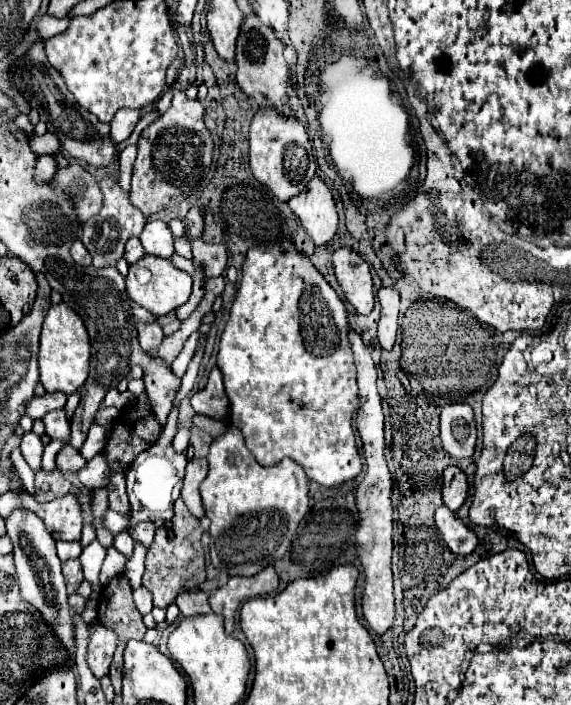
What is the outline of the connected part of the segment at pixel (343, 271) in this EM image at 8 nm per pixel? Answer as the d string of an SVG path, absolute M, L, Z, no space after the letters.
M336 249L332 255L336 279L346 295L346 299L354 305L354 309L362 315L368 315L374 307L372 295L372 275L368 263L352 249Z

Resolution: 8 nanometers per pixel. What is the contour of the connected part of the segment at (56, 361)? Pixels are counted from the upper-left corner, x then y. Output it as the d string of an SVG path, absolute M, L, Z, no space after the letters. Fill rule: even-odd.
M64 301L58 305L52 305L44 319L42 335L40 335L40 351L38 351L38 369L40 369L40 383L46 387L48 393L62 391L70 395L78 391L88 377L88 369L90 369L88 331L80 315Z

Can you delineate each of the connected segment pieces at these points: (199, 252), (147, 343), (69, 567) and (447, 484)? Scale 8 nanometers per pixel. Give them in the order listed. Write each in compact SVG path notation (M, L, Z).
M202 239L192 241L192 255L194 255L192 261L204 269L206 279L222 275L228 263L226 245L210 245L204 243Z
M140 323L138 325L138 339L144 351L154 351L160 347L164 333L158 323Z
M70 559L70 561L64 561L62 563L62 573L64 573L64 579L66 579L66 587L68 587L68 593L72 595L78 585L82 583L84 575L82 575L82 567L80 567L80 561L78 559Z
M460 467L444 469L444 489L442 499L450 511L458 511L468 497L468 477Z

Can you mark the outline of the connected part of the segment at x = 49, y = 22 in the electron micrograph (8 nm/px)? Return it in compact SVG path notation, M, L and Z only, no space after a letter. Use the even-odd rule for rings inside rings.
M44 15L40 19L40 23L38 23L38 33L40 33L40 37L48 39L48 37L54 37L54 35L62 33L66 27L68 27L68 19L66 17L64 19L56 19L56 17Z

